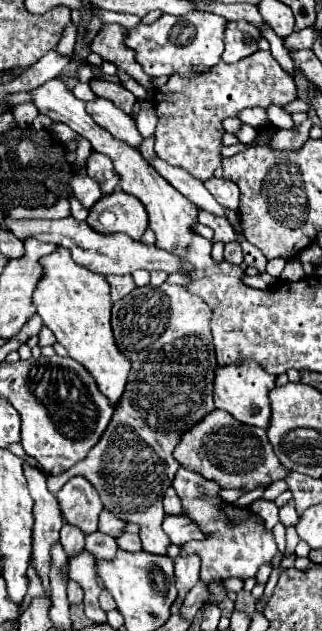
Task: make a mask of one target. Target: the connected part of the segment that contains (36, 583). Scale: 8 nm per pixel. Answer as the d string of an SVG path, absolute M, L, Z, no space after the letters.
M30 557L30 563L28 563L28 579L30 579L30 585L28 585L28 593L26 593L24 601L20 603L20 613L24 613L24 611L30 607L32 599L46 595L44 585L42 585L42 579L40 579L40 575L36 573L36 569L34 569L34 565L32 565L32 557Z

